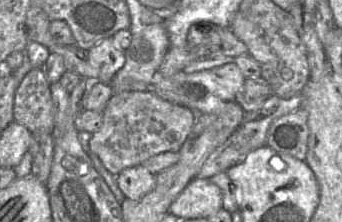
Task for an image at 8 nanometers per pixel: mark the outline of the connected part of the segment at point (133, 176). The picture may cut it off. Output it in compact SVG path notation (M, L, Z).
M138 164L123 169L117 175L116 183L126 199L139 201L154 189L156 174Z

